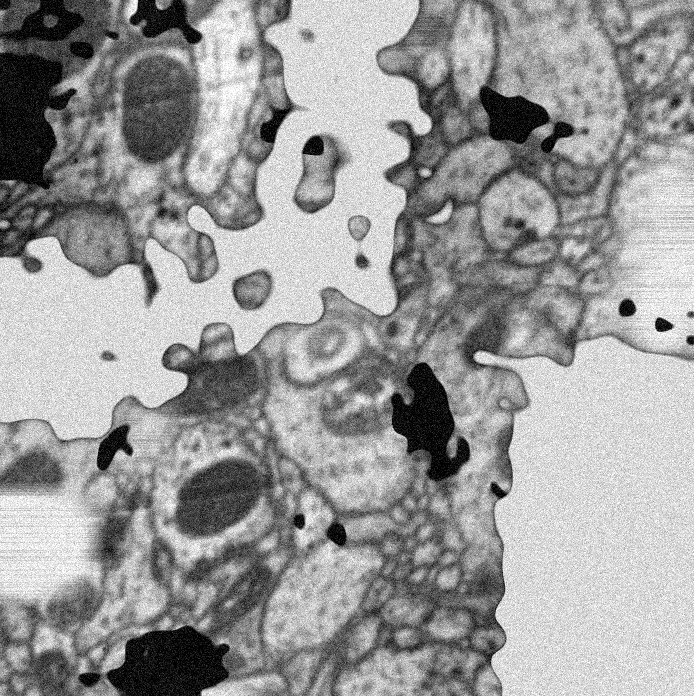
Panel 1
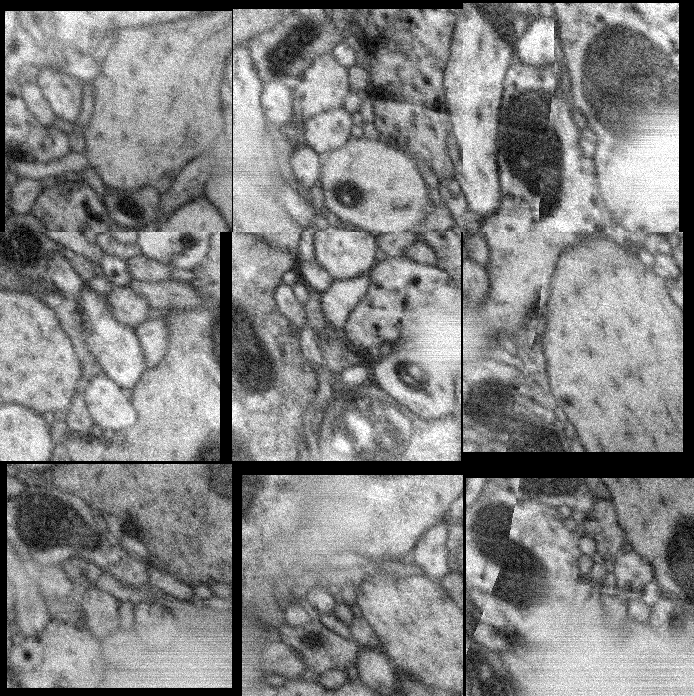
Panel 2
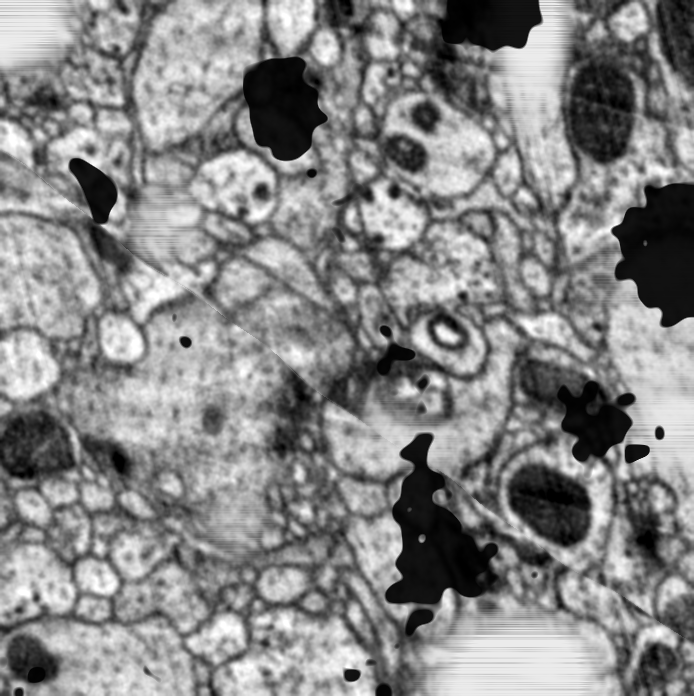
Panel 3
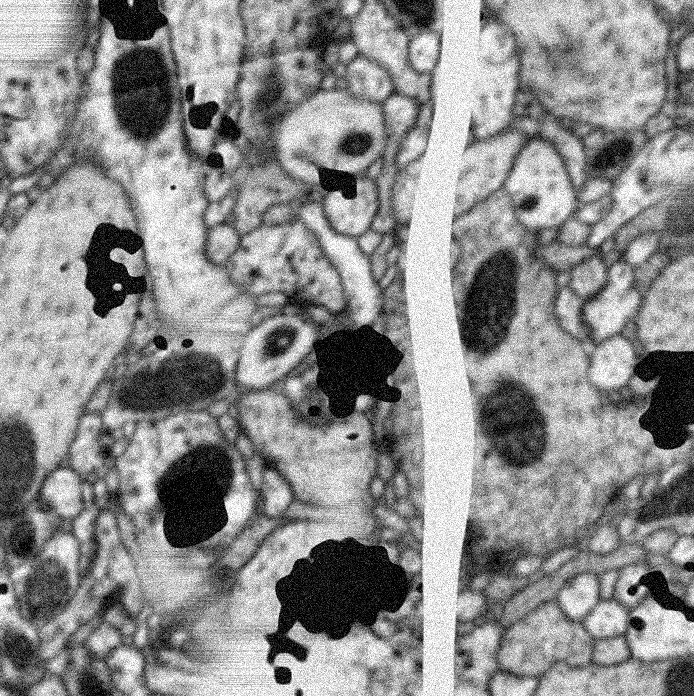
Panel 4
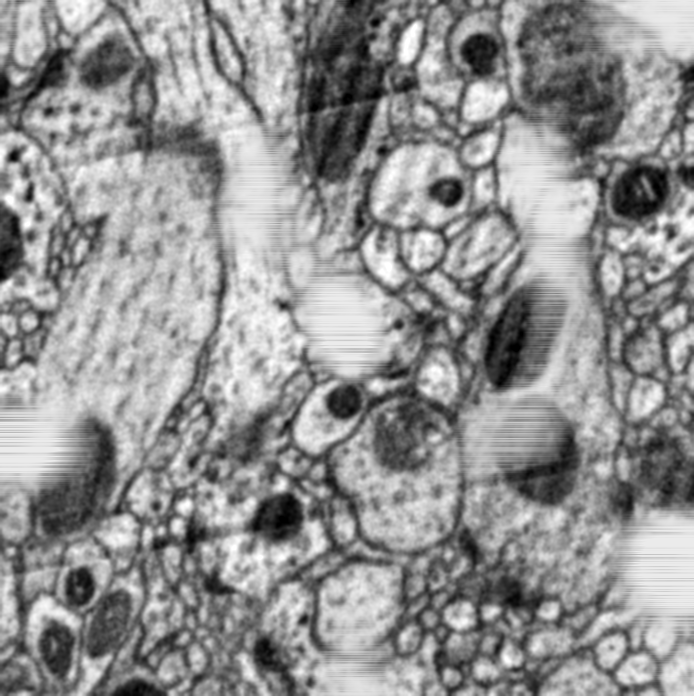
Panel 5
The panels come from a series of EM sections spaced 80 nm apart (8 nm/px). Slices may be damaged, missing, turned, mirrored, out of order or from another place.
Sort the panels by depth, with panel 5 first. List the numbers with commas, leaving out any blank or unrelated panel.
5, 4, 2, 1, 3

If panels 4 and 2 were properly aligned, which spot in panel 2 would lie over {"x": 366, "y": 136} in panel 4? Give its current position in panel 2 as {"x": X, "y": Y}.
{"x": 331, "y": 186}

